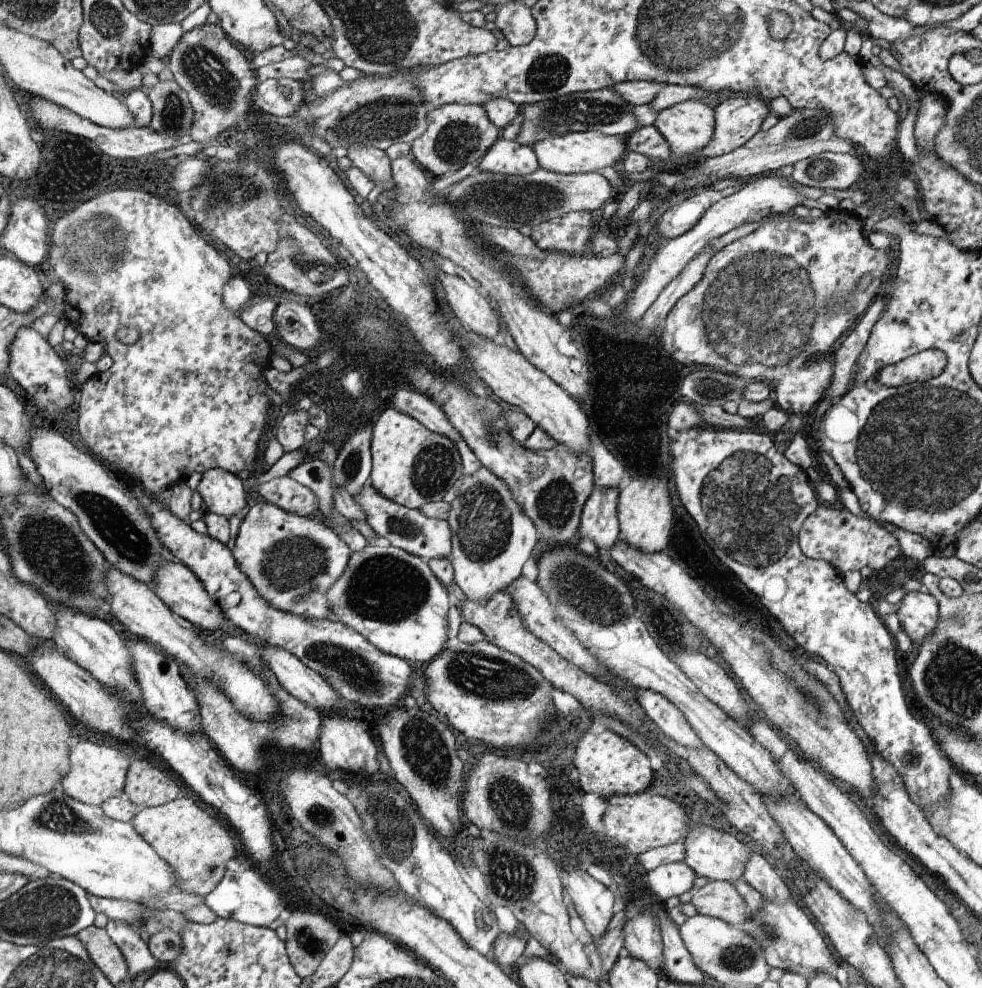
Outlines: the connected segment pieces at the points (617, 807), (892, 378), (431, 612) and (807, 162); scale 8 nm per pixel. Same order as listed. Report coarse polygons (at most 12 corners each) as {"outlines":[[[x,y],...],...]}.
{"outlines":[[[646,790],[608,798],[608,838],[638,855],[683,840],[679,802]],[[926,349],[881,368],[887,387],[930,381],[943,373],[947,356]],[[366,545],[332,619],[425,666],[454,602],[426,559]],[[826,151],[795,163],[789,178],[838,193],[863,172],[853,153]]]}

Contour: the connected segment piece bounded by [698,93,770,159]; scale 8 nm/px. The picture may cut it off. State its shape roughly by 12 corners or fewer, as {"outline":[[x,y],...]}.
{"outline":[[730,93],[715,127],[698,156],[719,157],[761,130],[768,101]]}

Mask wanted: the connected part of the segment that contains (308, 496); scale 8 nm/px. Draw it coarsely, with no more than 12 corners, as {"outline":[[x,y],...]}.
{"outline":[[288,475],[258,487],[264,500],[315,517],[316,494]]}

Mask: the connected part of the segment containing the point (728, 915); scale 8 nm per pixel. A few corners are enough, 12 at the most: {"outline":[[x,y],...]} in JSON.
{"outline":[[728,881],[692,890],[698,913],[741,926],[750,910]]}

